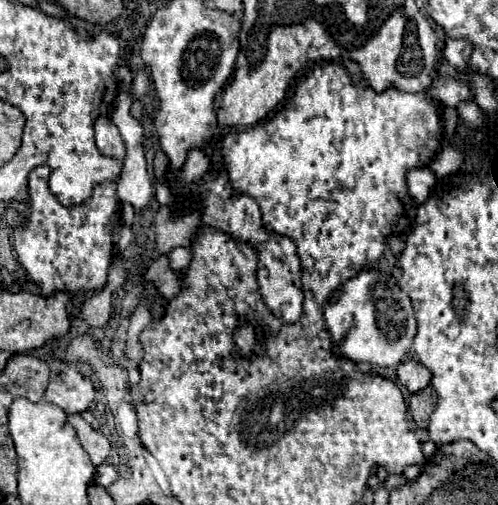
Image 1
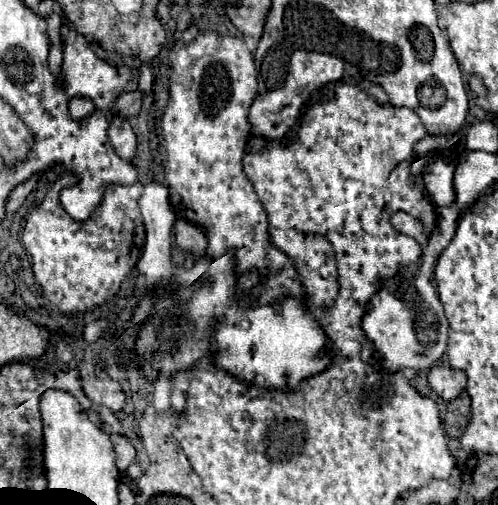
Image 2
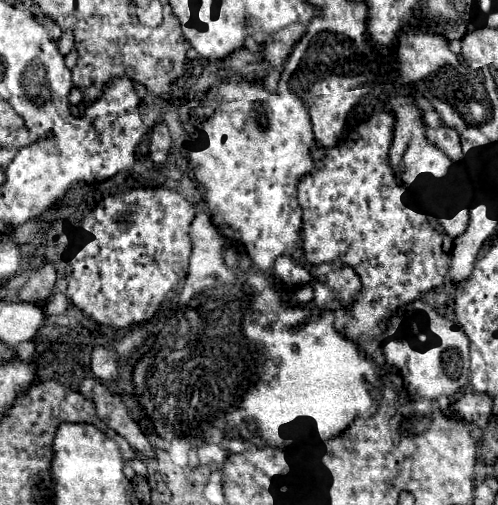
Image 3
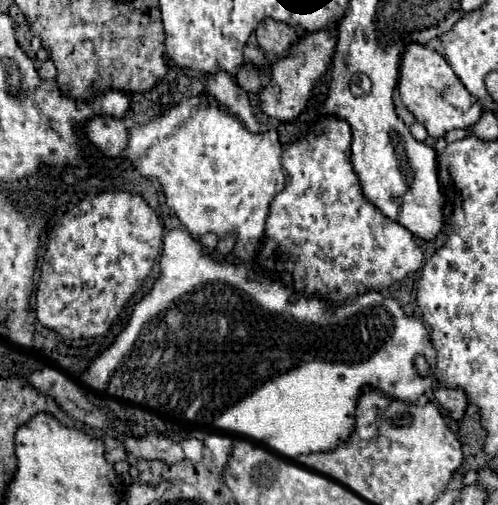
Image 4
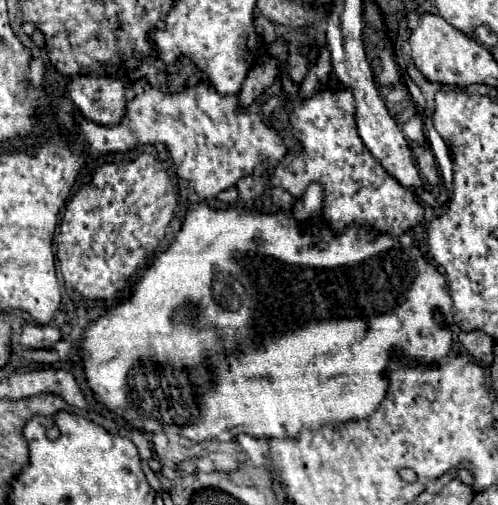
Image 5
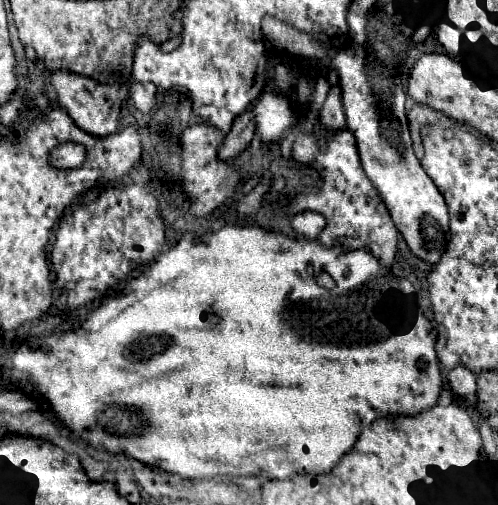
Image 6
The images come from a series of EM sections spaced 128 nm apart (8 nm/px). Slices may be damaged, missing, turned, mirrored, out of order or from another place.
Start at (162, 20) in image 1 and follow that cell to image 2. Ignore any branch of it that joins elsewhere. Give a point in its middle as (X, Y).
(206, 127)

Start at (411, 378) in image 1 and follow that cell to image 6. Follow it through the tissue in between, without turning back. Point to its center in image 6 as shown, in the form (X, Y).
(463, 381)

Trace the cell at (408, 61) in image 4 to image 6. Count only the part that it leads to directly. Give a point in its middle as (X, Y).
(446, 85)

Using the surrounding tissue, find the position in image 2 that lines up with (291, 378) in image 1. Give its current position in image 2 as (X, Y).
(323, 386)

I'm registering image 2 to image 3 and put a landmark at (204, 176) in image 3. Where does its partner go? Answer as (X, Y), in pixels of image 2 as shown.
(159, 157)

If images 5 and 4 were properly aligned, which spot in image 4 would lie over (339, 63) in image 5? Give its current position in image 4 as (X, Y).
(336, 100)

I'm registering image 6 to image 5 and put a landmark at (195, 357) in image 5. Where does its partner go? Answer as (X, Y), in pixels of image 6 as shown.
(177, 381)

